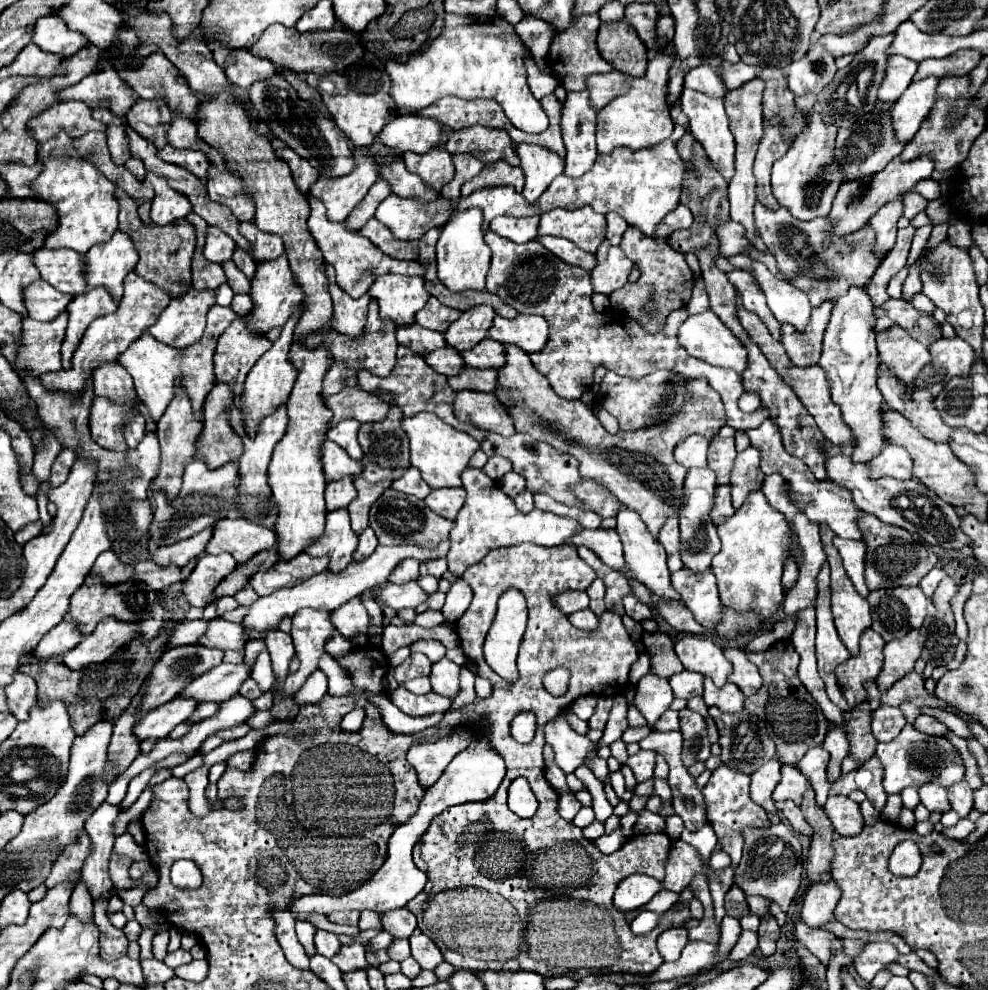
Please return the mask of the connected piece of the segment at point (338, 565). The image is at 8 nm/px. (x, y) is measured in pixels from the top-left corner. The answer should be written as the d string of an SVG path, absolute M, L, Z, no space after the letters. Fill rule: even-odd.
M346 508L326 514L324 534L312 542L304 552L310 556L328 556L328 572L340 572L352 562L352 554L358 546L358 536L350 530L350 516Z

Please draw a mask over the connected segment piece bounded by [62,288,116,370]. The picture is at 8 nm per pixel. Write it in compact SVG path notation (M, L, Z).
M102 288L80 294L68 304L66 308L68 330L66 330L66 338L62 344L62 368L64 370L72 368L72 354L76 352L76 346L82 342L82 336L88 324L112 310L116 310L116 302Z

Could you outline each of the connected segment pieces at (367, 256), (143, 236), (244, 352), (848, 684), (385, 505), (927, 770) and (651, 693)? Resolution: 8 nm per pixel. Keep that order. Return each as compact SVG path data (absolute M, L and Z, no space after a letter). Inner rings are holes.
M308 198L310 200L310 218L308 218L308 230L310 234L316 238L318 248L322 250L322 256L328 264L332 264L336 268L336 284L342 286L342 290L352 296L352 298L360 298L364 296L370 286L374 284L374 280L382 274L404 274L404 276L424 276L426 268L420 262L406 262L406 260L396 260L386 256L382 250L378 250L368 238L348 232L344 228L344 222L330 222L326 218L326 208L318 198Z
M122 190L116 192L116 198L120 202L118 230L126 232L132 238L134 248L140 256L138 266L136 266L136 274L148 282L154 282L158 288L168 292L170 298L182 298L186 294L186 290L190 290L190 286L192 286L190 262L192 262L194 246L196 246L194 226L188 220L174 222L172 226L156 226L156 224L144 226L142 220L138 218L138 210L136 210L136 204L132 202L132 198L128 198L128 194L124 194ZM180 282L184 282L184 284L180 284Z
M236 318L230 328L220 336L218 348L214 354L214 374L216 382L230 386L234 396L244 392L244 380L252 366L260 360L272 342L264 336L250 334L244 318Z
M872 628L864 630L860 638L860 650L856 656L850 656L844 664L836 668L838 686L850 706L858 706L866 700L864 680L874 680L882 670L882 648L884 640Z
M388 488L370 508L370 528L376 532L376 538L380 544L414 544L420 548L436 548L442 540L448 540L448 534L452 530L454 522L438 516L432 512L424 500L418 500L414 496L400 494L392 488Z
M906 724L896 740L888 744L878 744L878 758L884 764L884 790L886 794L900 794L906 786L922 786L934 782L940 786L952 786L964 780L964 766L958 750L942 736L926 736L918 732L912 724Z
M652 672L646 674L636 686L634 706L644 714L650 728L654 728L654 722L670 708L672 700L674 694L670 684L664 682L664 678L656 678Z

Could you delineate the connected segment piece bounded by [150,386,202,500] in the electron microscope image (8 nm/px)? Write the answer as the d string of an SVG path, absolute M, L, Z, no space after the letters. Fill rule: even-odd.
M176 386L176 396L174 400L168 404L164 416L160 418L158 422L158 442L160 442L160 450L162 450L162 464L160 464L160 472L156 476L156 480L152 482L152 490L150 492L162 492L174 500L178 494L180 494L180 486L182 486L182 474L184 474L184 468L188 462L194 460L196 456L196 440L202 432L202 422L198 422L194 418L194 412L192 412L192 406L188 402L188 396L184 394L184 390L180 386Z

